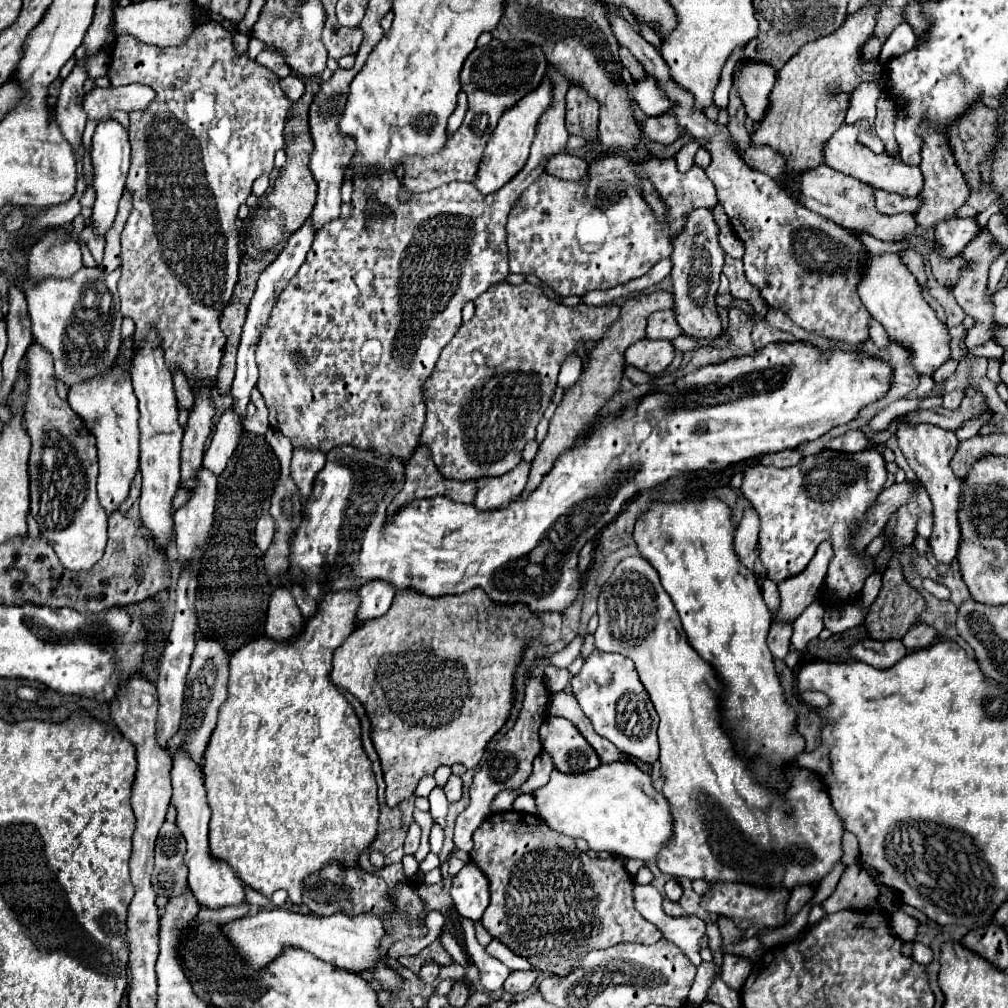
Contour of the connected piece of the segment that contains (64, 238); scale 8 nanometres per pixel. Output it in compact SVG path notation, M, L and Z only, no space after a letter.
M53 229L33 245L27 263L27 279L33 283L45 281L47 277L69 279L81 267L83 259L79 245L71 241L67 231Z

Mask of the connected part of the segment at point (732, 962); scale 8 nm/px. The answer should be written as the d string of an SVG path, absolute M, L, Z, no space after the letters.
M725 953L725 961L723 961L723 981L739 991L741 985L745 983L745 979L749 977L751 973L751 963L745 959L745 957L739 957L739 955L731 955L731 953Z

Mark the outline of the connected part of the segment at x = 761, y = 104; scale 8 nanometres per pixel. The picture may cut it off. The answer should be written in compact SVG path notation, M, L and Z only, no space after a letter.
M741 61L733 69L733 87L737 89L745 113L759 123L765 115L767 101L769 101L769 89L773 89L773 81L777 79L777 71L773 65L765 65L761 61Z

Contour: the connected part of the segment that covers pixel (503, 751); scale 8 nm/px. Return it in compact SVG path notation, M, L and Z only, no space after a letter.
M533 677L527 681L525 685L525 699L523 699L523 709L519 713L519 719L515 723L515 727L511 731L507 731L507 735L493 747L493 751L489 753L491 759L487 759L481 769L475 773L473 777L473 785L469 789L469 795L471 795L471 803L469 807L457 817L457 823L455 823L455 835L453 835L453 841L457 845L457 849L465 851L465 853L471 853L473 849L473 831L487 819L487 815L491 813L491 803L493 799L505 791L505 789L519 789L531 775L533 771L533 759L543 751L541 747L541 741L539 741L539 725L547 719L547 701L549 701L549 695L547 695L547 687L543 683L543 679L539 677Z

